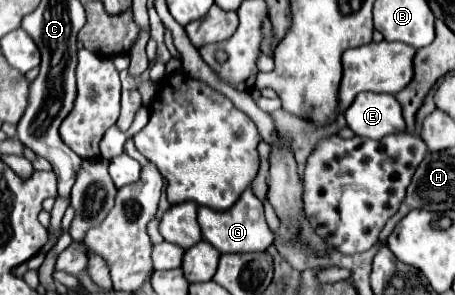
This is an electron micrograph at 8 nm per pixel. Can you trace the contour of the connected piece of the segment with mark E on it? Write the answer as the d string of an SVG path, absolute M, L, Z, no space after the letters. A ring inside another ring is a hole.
M360 93L344 111L348 127L366 139L382 139L390 133L406 131L402 107L394 95Z

